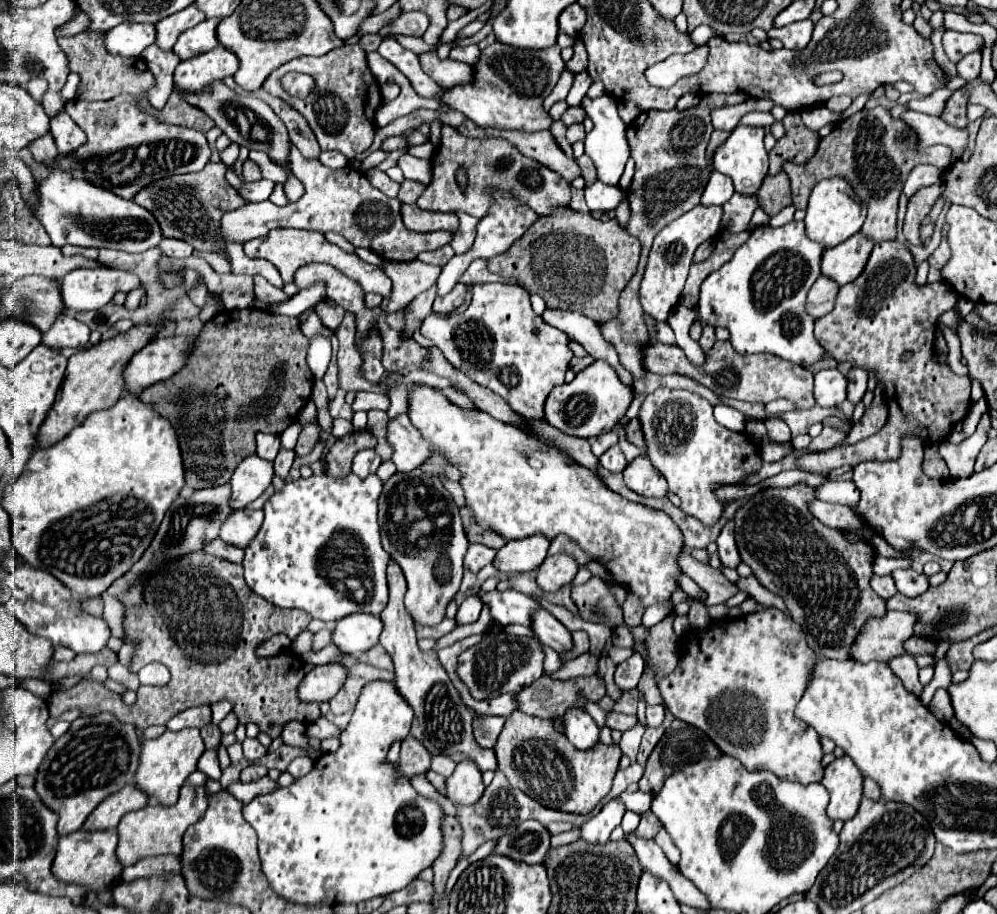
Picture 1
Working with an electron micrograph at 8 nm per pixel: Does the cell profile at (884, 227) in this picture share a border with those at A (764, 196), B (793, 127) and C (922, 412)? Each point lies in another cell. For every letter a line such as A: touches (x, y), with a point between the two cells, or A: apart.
A: touches (790, 185)
B: touches (802, 163)
C: touches (885, 240)

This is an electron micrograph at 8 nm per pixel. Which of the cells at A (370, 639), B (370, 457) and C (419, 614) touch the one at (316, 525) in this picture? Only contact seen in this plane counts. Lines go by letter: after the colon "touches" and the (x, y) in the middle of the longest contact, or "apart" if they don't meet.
A: touches (358, 612)
B: touches (360, 477)
C: touches (378, 524)

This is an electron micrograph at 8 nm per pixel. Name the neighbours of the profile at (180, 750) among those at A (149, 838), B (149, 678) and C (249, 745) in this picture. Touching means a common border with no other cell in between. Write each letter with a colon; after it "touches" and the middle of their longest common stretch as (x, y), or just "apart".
A: touches (171, 804)
B: apart
C: apart

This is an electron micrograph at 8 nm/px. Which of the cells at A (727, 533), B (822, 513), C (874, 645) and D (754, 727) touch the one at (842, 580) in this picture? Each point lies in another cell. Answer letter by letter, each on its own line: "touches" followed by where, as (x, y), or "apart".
A: touches (735, 542)
B: touches (819, 520)
C: touches (861, 629)
D: touches (804, 634)

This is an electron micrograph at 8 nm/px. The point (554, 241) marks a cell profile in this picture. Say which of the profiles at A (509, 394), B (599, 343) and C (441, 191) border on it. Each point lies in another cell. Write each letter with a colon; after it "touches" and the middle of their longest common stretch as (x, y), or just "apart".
A: touches (524, 288)
B: touches (575, 311)
C: touches (556, 210)

